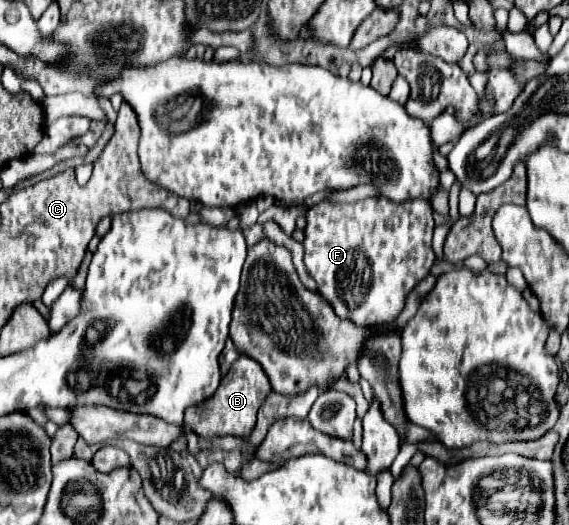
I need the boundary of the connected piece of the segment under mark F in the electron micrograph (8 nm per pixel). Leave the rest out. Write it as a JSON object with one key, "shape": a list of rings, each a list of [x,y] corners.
{"shape":[[[366,197],[348,205],[322,201],[308,209],[306,219],[304,265],[334,311],[356,323],[392,323],[400,315],[406,295],[430,273],[434,263],[434,219],[426,199],[394,203],[386,197]]]}

